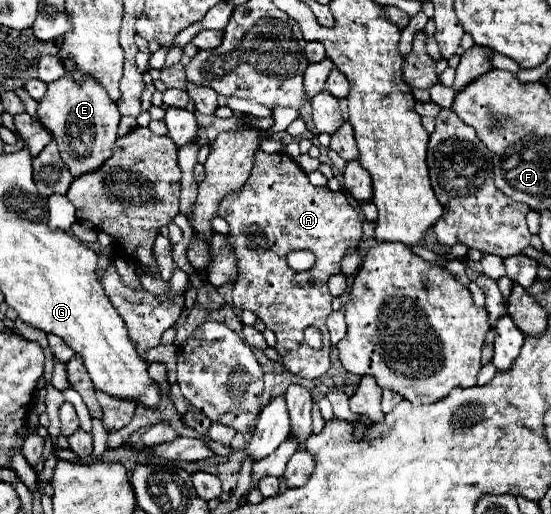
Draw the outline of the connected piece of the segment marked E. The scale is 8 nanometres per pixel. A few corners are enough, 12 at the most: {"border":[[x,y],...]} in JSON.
{"border":[[50,84],[38,122],[72,178],[112,156],[120,112],[104,88]]}

